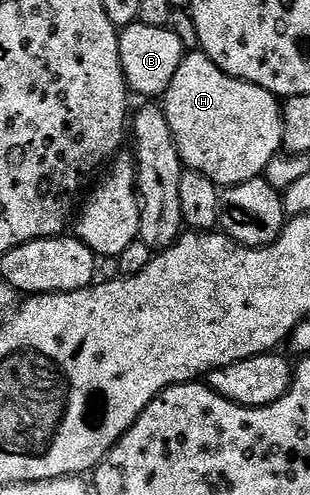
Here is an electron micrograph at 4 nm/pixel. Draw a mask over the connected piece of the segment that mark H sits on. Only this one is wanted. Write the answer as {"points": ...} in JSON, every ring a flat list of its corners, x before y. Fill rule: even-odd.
{"points":[[186,53,179,64,179,72,171,76,171,84,165,89,163,109,171,128,173,142,181,157,182,167,207,176,218,187,238,186,252,178,262,177,268,171,271,160,282,153,283,106,277,95,250,82,232,78,230,74,224,74,203,53]]}

